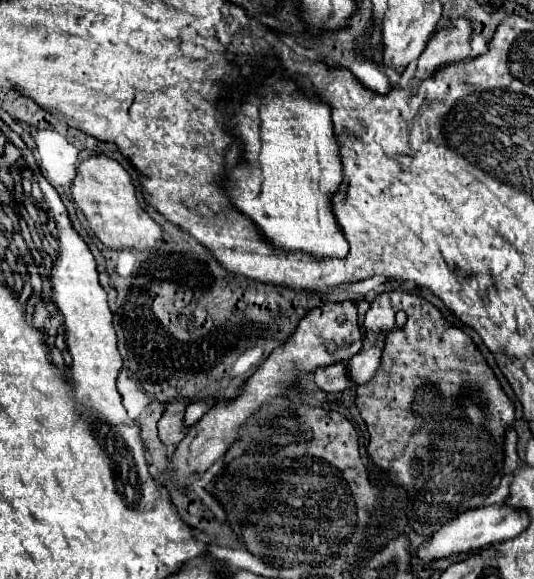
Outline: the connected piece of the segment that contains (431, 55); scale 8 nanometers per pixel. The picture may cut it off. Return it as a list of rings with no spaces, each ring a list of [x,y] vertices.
[[[458,18],[450,22],[446,30],[436,32],[422,56],[418,58],[418,68],[414,74],[414,80],[426,80],[434,76],[444,66],[456,64],[464,60],[470,54],[470,38],[472,38],[472,26],[466,18]]]

